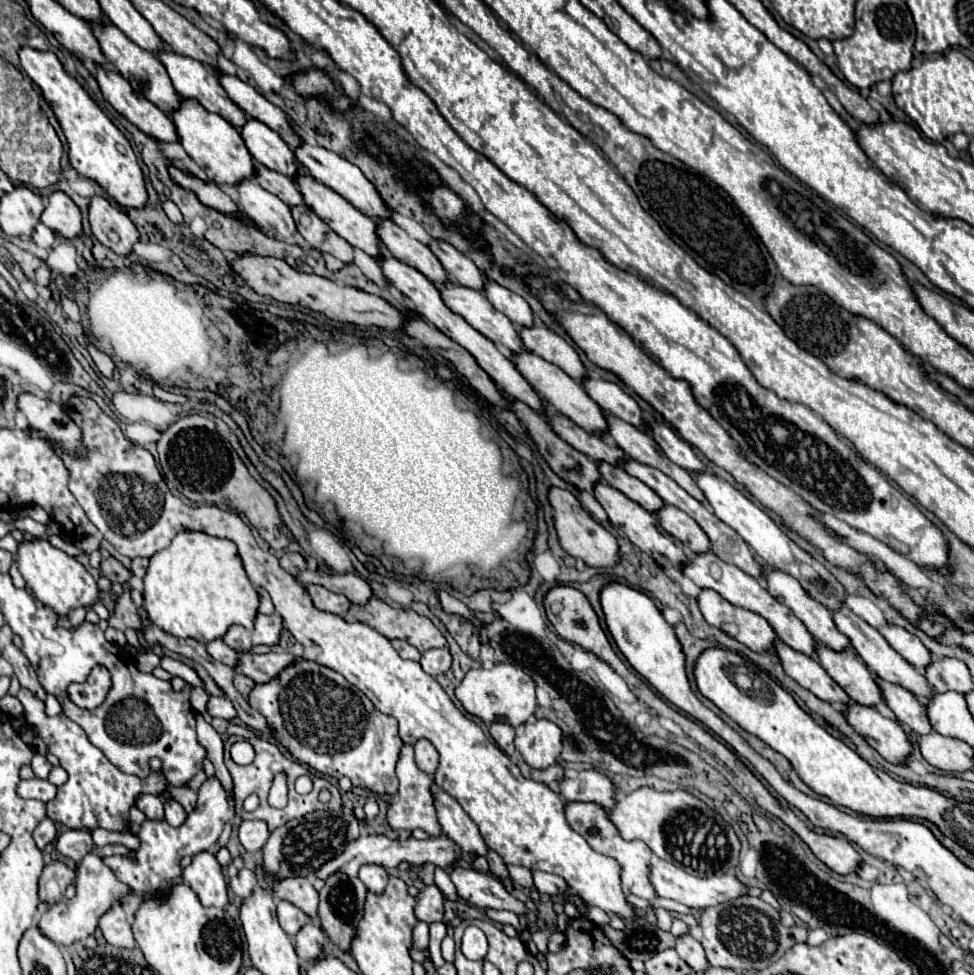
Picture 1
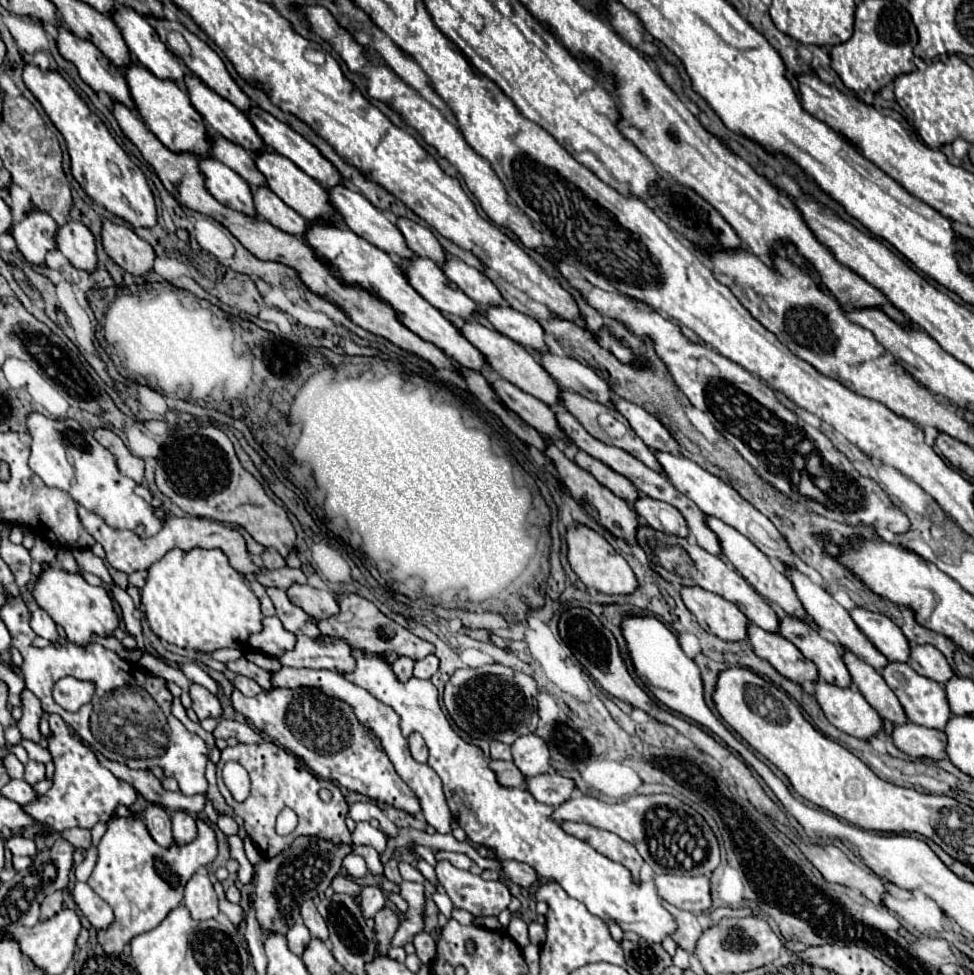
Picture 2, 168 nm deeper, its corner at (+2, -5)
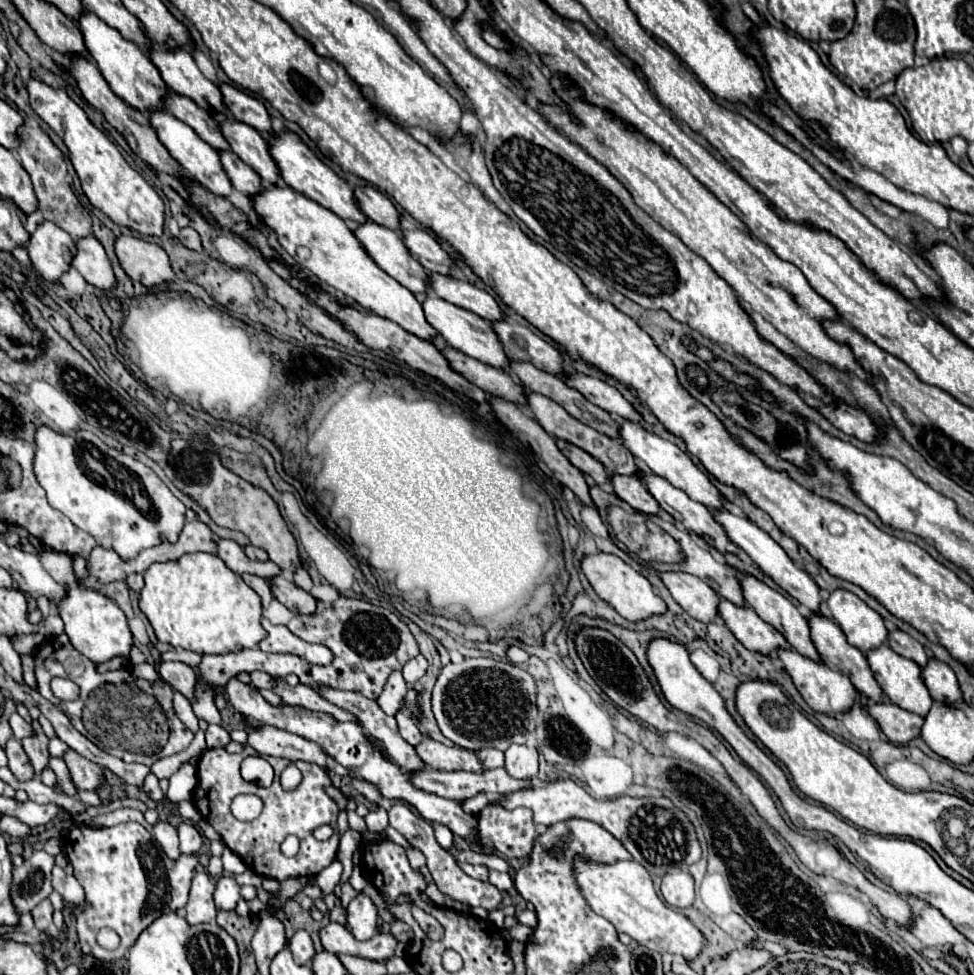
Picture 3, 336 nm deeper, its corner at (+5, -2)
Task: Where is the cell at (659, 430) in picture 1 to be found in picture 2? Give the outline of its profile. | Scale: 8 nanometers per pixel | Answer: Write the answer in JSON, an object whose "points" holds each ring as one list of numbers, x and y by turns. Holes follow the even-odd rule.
{"points":[[611,396,611,404,615,410,619,410,631,428,637,432,637,436,651,448,651,450,669,450,669,452,679,452,679,444,673,440,673,436,667,432,667,428,649,412,645,412,641,406,619,398]]}

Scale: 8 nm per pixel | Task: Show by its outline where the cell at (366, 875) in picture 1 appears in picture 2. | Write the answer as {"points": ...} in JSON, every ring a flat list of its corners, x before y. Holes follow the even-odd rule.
{"points":[[365,886,361,890,361,912,363,912,363,918,373,918,383,906,385,906,385,894,377,888,377,886]]}

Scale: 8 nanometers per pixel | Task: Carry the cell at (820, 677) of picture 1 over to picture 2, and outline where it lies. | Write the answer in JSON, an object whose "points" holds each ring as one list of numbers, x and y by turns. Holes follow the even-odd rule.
{"points":[[749,622,747,624,747,642,751,644,753,652,759,658,767,660,785,678,789,678,797,684,801,680,813,682,813,678,819,678,813,662,803,658,801,650,795,644,791,644,787,638,783,638,781,634,767,632,767,630,759,628,757,624]]}

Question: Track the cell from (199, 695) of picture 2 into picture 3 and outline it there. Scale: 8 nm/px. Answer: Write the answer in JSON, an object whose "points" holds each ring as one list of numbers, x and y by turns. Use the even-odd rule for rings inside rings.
{"points":[[162,661,158,673,168,685,172,685,174,691,180,691,190,703,194,701,194,687,198,683,198,677,190,665,174,663,174,661]]}

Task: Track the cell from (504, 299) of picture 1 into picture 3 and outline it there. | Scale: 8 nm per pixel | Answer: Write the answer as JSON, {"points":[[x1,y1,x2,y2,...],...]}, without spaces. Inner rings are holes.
{"points":[[414,229,414,231,402,231,402,235,406,241,406,247,410,249,410,255,418,259,428,273,438,271,438,275,452,275,452,269,456,267,454,259,426,231]]}

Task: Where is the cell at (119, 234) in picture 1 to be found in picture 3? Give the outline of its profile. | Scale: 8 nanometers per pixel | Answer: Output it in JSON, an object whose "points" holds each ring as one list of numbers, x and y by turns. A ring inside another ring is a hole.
{"points":[[116,235,114,251,120,267,132,277,132,281,152,287,172,279,168,255,156,243,148,243,132,235]]}

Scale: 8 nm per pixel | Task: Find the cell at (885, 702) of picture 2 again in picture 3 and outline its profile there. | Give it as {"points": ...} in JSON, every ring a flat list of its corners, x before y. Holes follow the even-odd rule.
{"points":[[812,615,808,623,812,641,824,663,842,671,852,681,852,685,868,699,874,699,874,703,878,703,878,699,886,699,882,687,878,687,878,681,868,667,866,655,846,641,846,635,842,635,842,629,832,619]]}

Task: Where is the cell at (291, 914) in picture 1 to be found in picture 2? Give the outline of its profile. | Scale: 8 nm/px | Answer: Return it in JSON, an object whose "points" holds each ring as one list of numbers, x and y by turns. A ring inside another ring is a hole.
{"points":[[295,922,291,928,289,928,289,934,287,934,287,942,289,942,289,950,297,956,301,956,307,948,311,940,311,934,307,930,307,926,303,922]]}

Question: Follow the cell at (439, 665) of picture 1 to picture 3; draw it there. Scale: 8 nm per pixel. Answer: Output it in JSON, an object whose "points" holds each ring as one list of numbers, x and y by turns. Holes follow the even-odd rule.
{"points":[[418,655,418,657,410,659,410,661,404,665,404,669,402,669,406,683,408,683,408,685,416,683,416,681,426,673,426,669,428,669,428,661,426,661,424,655]]}

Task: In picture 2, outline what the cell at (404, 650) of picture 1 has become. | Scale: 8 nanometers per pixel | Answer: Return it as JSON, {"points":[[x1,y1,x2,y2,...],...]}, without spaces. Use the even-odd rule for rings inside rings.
{"points":[[401,656,401,658,397,658,395,662,393,662,393,672,395,672,395,676,397,676,397,680,399,682,407,682,409,678,411,678,411,674,413,674,413,660,411,658,405,658,405,656]]}

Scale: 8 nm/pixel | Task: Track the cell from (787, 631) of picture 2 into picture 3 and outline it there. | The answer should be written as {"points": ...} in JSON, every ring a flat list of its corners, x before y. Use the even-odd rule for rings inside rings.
{"points":[[746,577,742,581,742,591,746,603,752,605,752,609,758,611,758,615,766,623,778,629,800,655,806,655,808,659,822,663,822,657,818,655,814,641,810,639,808,619,802,617,800,611,782,593,770,589,754,577]]}

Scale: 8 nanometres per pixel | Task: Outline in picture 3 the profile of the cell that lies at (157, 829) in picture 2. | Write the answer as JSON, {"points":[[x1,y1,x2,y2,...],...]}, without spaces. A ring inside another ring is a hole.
{"points":[[158,821,152,827,152,835,156,837,156,841,162,845,164,853,170,859,178,859,180,849,178,849,178,833,176,833,174,825,170,825,168,821]]}

